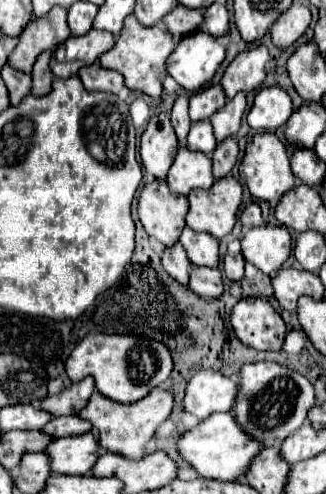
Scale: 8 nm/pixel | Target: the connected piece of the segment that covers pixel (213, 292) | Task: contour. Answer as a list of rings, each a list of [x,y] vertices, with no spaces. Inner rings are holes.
[[[193,266],[189,288],[201,298],[219,298],[225,292],[221,272],[217,268],[205,266]]]

